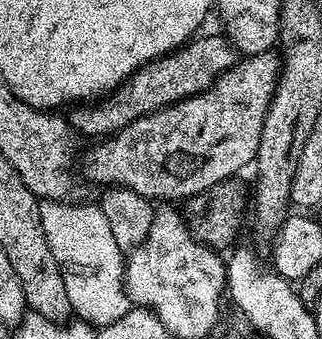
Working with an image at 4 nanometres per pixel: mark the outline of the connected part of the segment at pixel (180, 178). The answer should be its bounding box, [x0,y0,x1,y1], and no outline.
[88,50,282,204]

